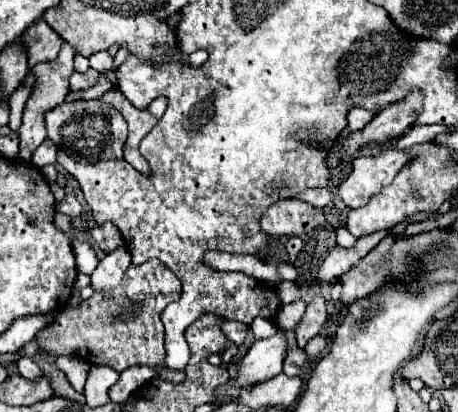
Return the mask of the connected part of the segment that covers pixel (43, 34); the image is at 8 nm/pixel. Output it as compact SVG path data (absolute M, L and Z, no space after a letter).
M39 21L39 23L31 25L31 29L27 29L27 33L23 33L19 43L23 47L27 47L29 67L35 67L37 63L55 61L63 39L59 39L59 35L45 21Z

